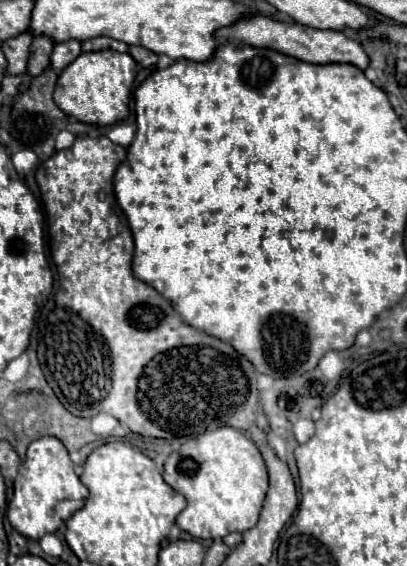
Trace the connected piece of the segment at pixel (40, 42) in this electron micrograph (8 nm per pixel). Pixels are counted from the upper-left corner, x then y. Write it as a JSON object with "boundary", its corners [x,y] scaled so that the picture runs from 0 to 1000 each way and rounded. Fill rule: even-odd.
{"boundary":[[[91,62],[76,80],[76,101],[71,101],[71,133],[101,133],[106,122],[125,111],[135,72],[115,62]]]}

